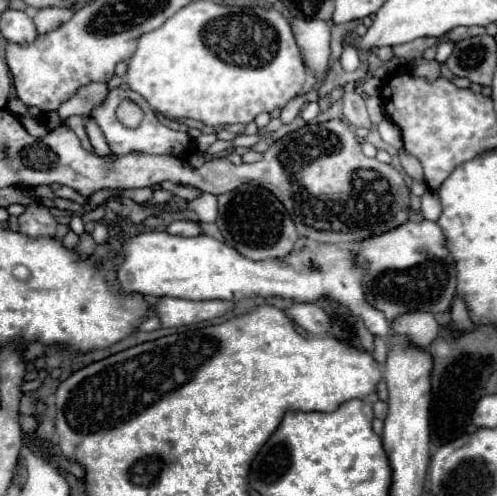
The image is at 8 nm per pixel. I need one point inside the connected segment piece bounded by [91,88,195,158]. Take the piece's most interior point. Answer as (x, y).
(151, 137)

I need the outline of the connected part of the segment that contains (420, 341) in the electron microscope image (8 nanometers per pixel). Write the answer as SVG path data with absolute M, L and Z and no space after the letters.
M413 310L403 316L399 316L391 324L391 334L405 334L411 338L413 344L427 348L439 332L439 324L431 312L423 310Z

